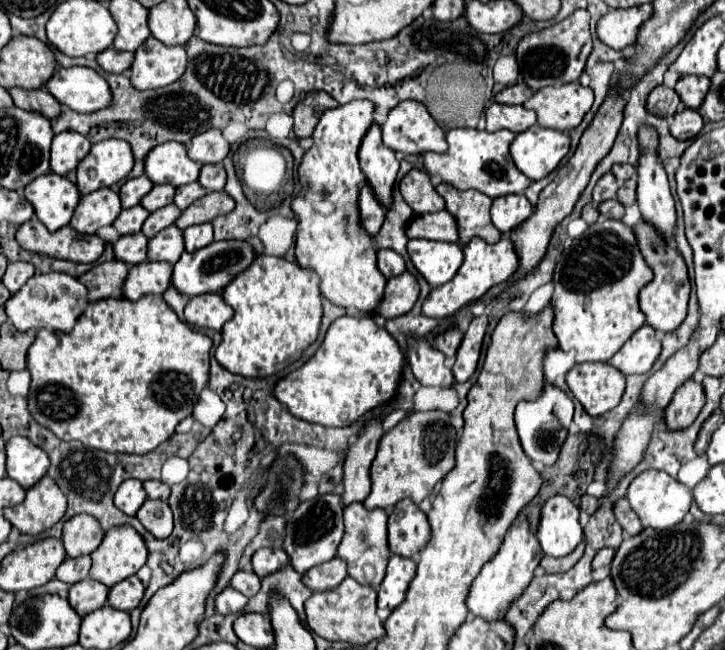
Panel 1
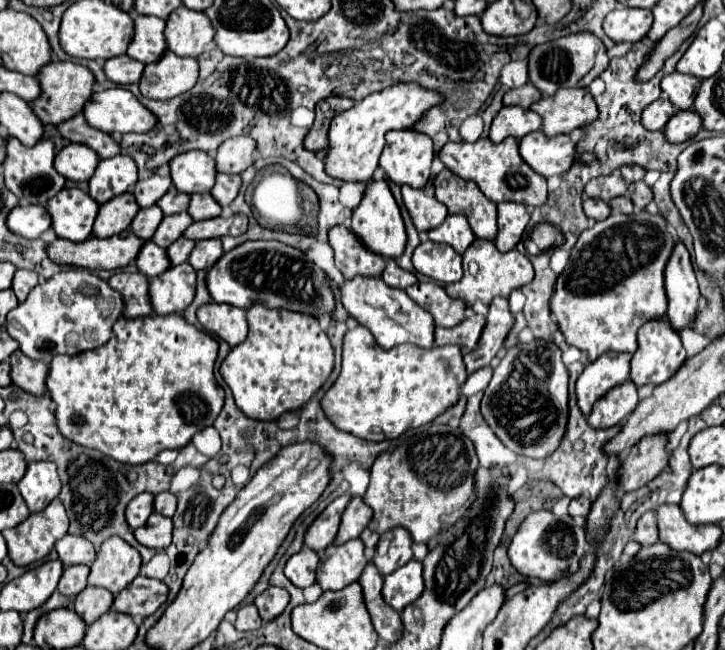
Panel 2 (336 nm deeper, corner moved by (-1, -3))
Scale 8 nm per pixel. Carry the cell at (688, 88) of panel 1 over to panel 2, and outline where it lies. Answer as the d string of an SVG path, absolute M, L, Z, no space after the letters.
M678 71L662 79L662 91L668 95L668 99L676 109L692 109L698 89L700 89L700 79L692 75L682 75Z

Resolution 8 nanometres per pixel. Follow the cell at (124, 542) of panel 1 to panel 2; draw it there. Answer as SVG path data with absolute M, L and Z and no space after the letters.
M116 537L106 539L106 543L98 549L96 561L92 563L88 585L104 587L116 595L136 579L140 565L140 553L132 545Z

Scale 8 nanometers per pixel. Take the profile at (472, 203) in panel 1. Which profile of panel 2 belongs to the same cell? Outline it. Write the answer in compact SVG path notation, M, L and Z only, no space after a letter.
M442 169L434 179L434 187L436 199L448 207L448 213L464 215L478 239L496 239L496 203L488 201L474 181L458 179L452 171Z

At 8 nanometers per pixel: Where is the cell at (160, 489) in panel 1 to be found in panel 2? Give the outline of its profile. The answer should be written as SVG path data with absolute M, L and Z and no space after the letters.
M160 493L154 497L154 511L158 511L164 517L172 517L176 511L176 497L172 493Z

